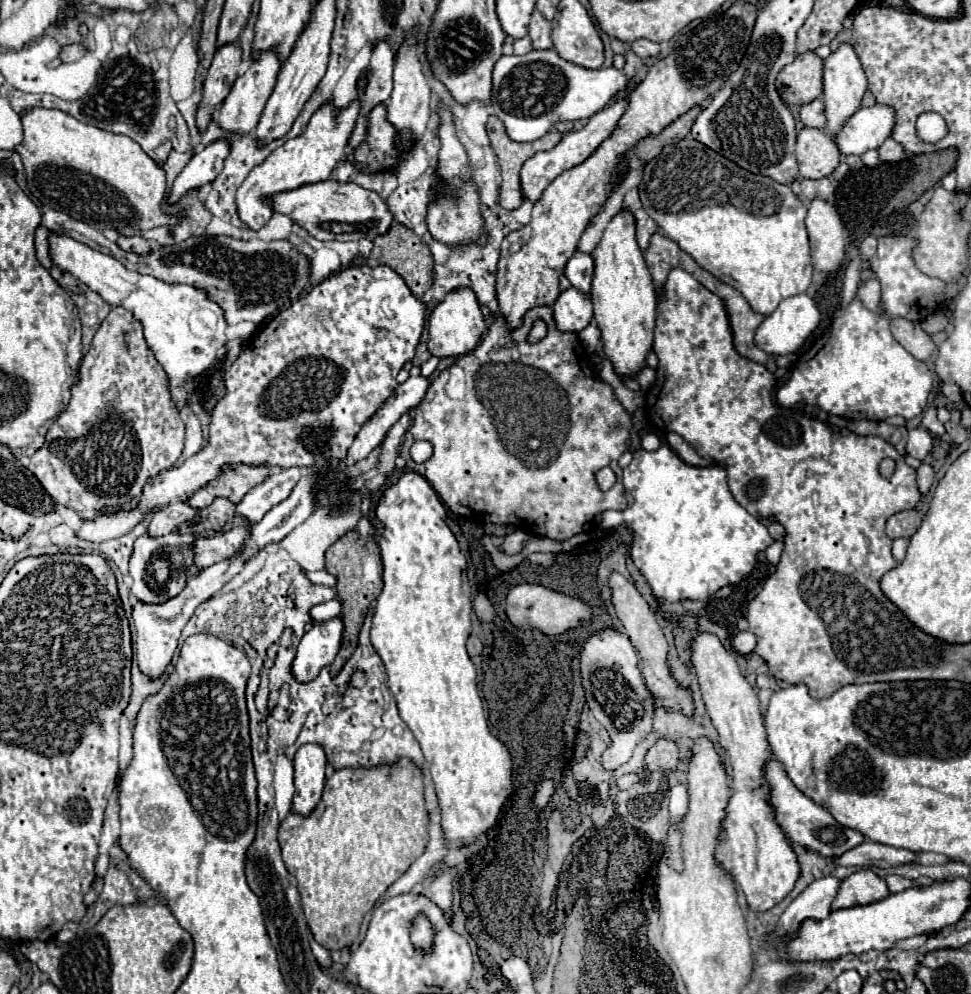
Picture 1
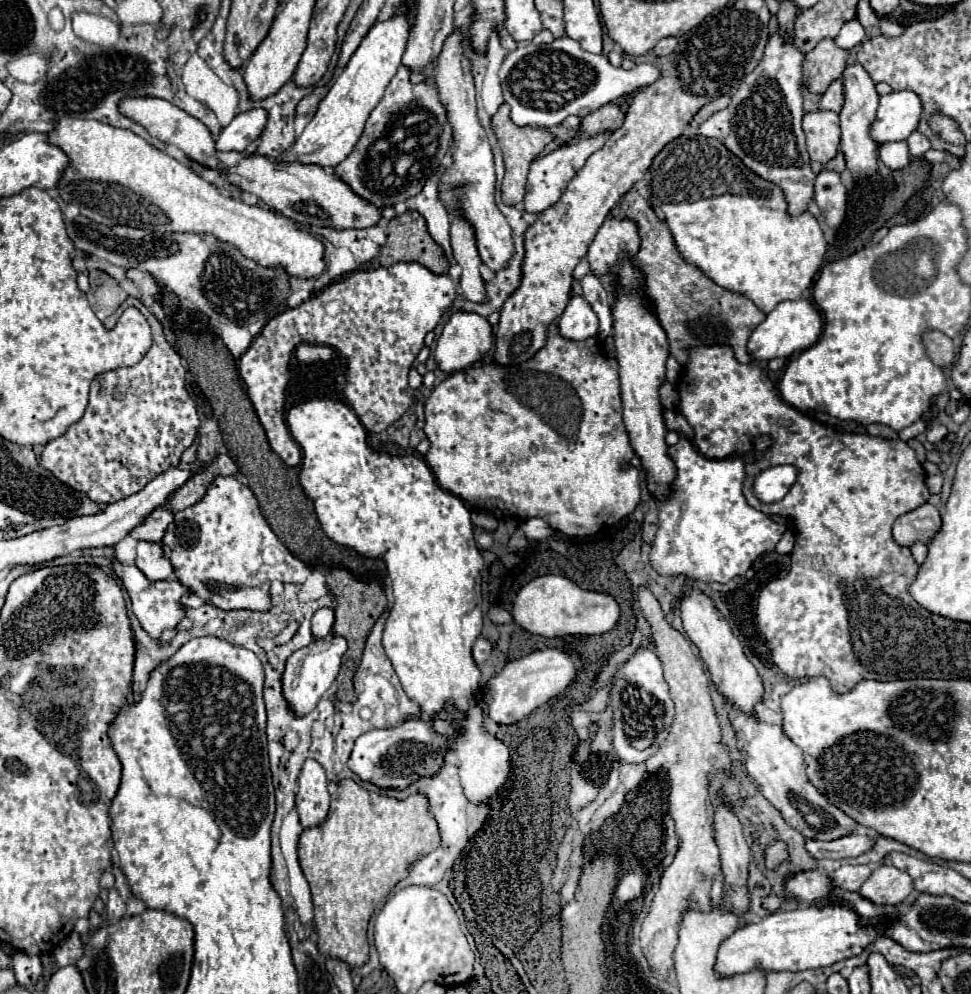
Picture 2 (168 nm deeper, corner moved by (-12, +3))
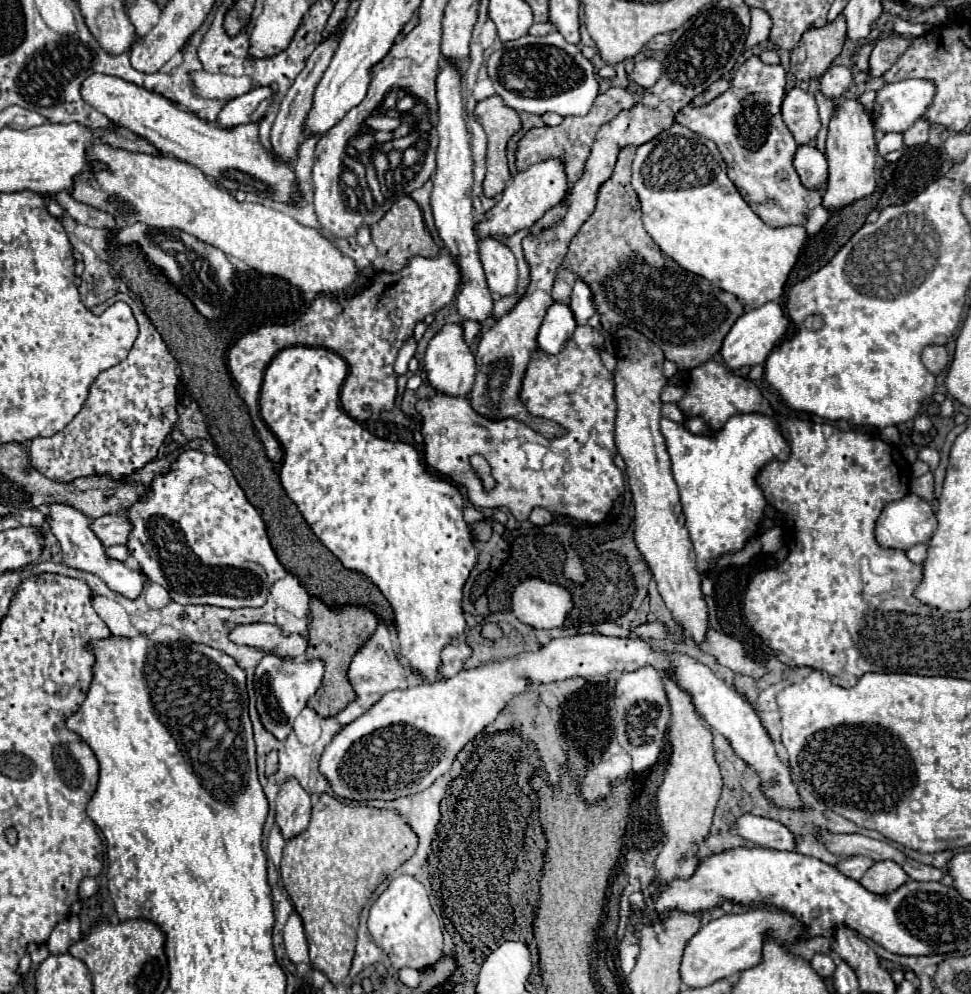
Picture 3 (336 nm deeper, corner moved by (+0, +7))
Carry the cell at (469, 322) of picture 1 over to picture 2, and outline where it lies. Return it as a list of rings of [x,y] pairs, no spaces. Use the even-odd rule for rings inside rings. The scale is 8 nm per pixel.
[[[455,311],[449,321],[445,323],[437,345],[435,345],[435,361],[441,371],[445,373],[455,373],[465,367],[469,367],[475,361],[481,361],[487,351],[493,345],[493,329],[485,317],[479,313],[467,313],[467,311]]]

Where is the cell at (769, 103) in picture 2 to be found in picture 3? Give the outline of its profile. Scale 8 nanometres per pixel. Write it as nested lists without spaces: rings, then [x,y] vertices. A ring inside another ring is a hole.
[[[757,55],[747,59],[741,67],[737,67],[731,87],[715,97],[713,101],[693,107],[691,103],[677,113],[675,121],[689,127],[697,135],[703,135],[711,139],[717,149],[721,151],[721,157],[727,165],[729,179],[737,185],[743,199],[749,203],[749,207],[765,221],[769,227],[785,227],[785,225],[805,225],[807,213],[821,205],[821,191],[819,189],[805,189],[801,185],[801,179],[793,167],[793,153],[795,153],[795,139],[787,125],[781,119],[781,103],[785,97],[785,71],[781,65],[765,65]]]

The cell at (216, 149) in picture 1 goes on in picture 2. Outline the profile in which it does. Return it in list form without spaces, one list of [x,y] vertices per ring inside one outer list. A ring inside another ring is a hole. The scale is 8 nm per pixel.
[[[253,109],[247,113],[239,113],[219,135],[217,149],[233,149],[245,151],[253,141],[259,139],[263,127],[267,123],[267,113],[263,109]]]

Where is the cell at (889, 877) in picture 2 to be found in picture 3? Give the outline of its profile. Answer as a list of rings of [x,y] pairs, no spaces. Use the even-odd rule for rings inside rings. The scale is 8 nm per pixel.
[[[879,861],[861,877],[859,883],[871,893],[887,895],[899,889],[907,881],[909,881],[909,875],[895,861]]]

